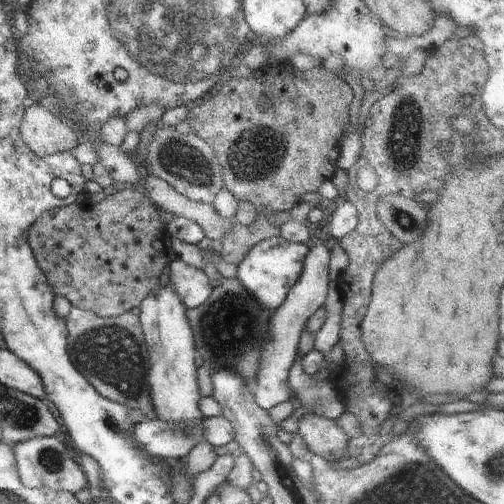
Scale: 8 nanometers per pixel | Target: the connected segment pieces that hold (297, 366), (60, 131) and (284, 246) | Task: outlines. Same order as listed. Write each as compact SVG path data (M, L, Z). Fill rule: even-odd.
M297 358L289 371L288 384L291 389L291 394L294 394L294 398L307 408L313 409L314 414L323 416L324 418L330 418L330 420L336 420L341 414L345 412L344 406L335 400L333 396L334 388L331 385L330 379L326 378L322 381L316 381L316 376L309 376L304 372L301 366L301 358Z
M36 104L24 110L18 130L28 149L40 157L71 152L79 144L78 134L66 122Z
M280 235L262 240L238 264L237 278L264 310L275 312L286 299L290 288L300 279L309 248L310 245L290 243Z

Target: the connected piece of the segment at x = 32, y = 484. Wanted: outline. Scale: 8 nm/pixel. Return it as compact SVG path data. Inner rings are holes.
M38 436L11 446L16 456L16 466L22 485L26 488L50 488L56 492L70 492L76 495L88 486L82 467L70 456L71 450L64 446L56 436Z

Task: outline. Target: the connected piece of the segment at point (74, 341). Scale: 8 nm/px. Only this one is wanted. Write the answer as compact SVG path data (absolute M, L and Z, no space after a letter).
M72 308L66 316L68 332L68 357L74 368L88 380L88 383L103 398L108 398L118 404L126 404L130 409L140 409L149 419L156 419L152 402L150 402L150 388L148 388L148 352L146 340L139 322L139 318L130 312L124 312L116 317L98 317L94 312Z

